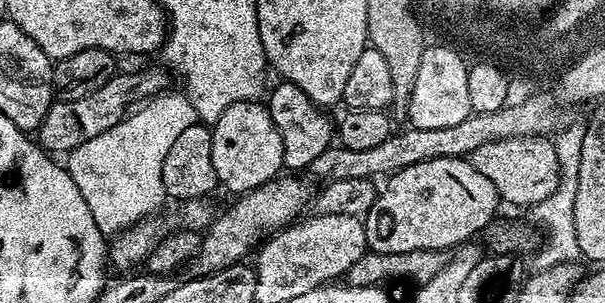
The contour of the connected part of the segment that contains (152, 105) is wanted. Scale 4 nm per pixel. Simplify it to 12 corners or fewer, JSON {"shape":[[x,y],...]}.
{"shape":[[151,96],[66,155],[105,237],[166,203],[162,161],[198,122]]}

